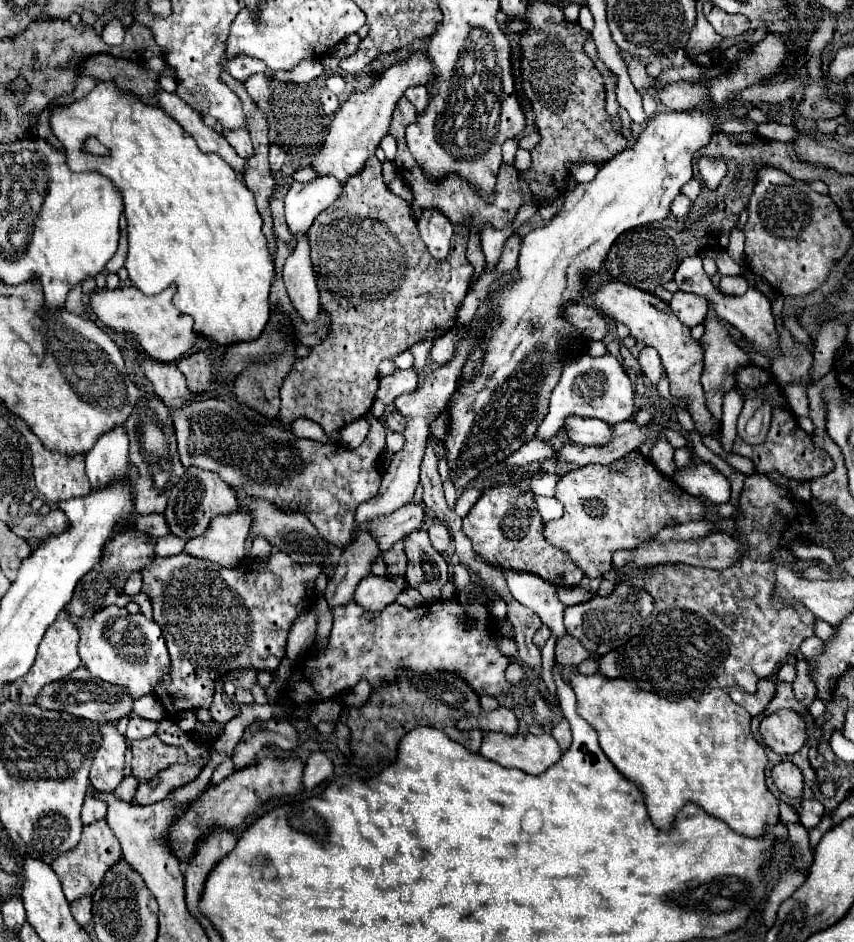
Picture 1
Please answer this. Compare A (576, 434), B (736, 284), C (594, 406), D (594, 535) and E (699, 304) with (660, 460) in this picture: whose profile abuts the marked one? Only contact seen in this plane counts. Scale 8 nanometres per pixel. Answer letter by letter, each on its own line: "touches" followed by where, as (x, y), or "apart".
A: apart
B: apart
C: apart
D: touches (657, 468)
E: apart

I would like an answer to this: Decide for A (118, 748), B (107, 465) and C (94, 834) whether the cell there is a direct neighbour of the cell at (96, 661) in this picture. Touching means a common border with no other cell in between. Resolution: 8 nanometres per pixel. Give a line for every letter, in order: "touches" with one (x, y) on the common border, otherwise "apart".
A: apart
B: apart
C: apart

